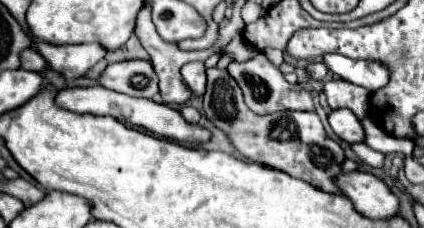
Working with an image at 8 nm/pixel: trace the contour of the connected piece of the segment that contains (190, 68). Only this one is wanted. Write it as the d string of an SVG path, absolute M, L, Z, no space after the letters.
M187 63L181 69L181 75L193 93L197 95L205 93L205 65L203 63Z

